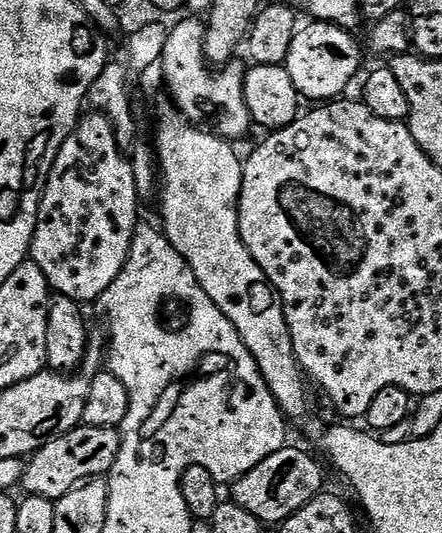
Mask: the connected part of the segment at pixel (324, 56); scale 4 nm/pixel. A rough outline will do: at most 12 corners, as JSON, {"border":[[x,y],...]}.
{"border":[[310,22],[285,67],[299,97],[333,102],[362,52],[353,31]]}

